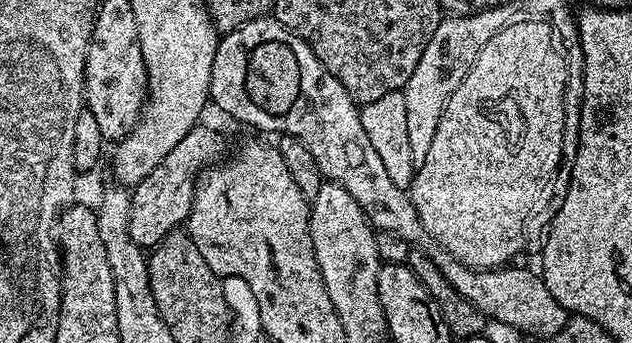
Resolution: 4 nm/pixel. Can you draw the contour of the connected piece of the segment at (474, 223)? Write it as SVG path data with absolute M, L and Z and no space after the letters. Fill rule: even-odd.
M523 23L523 27L511 27L511 31L503 31L499 39L491 39L491 43L487 43L483 59L475 63L475 71L467 75L467 83L463 83L459 95L451 99L451 107L447 107L447 115L443 115L443 123L439 123L438 135L435 135L435 143L431 146L431 155L427 155L423 175L415 175L409 188L421 225L429 233L432 243L438 243L454 259L480 271L506 267L514 260L511 258L525 244L527 222L547 193L543 185L559 156L563 114L559 98L562 95L563 63L559 63L559 55L551 51L547 27L539 27L539 23ZM510 90L519 96L523 104L527 120L525 137L513 141L493 140L479 126L477 104Z

